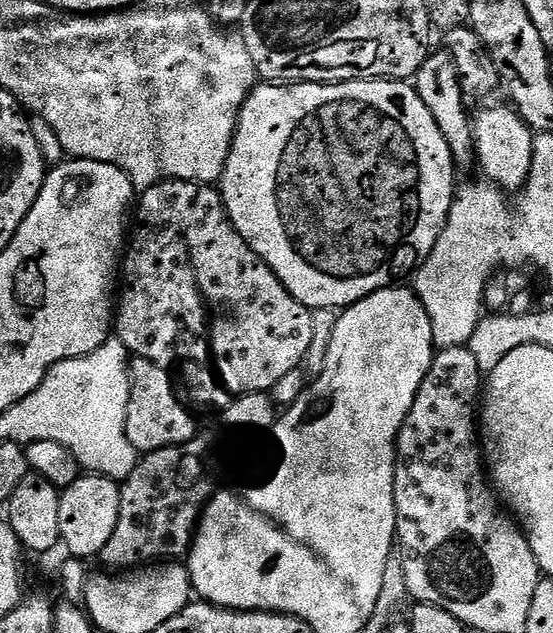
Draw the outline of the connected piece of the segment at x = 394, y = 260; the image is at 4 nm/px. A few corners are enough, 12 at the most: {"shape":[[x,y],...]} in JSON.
{"shape":[[263,82],[223,206],[295,301],[429,258],[455,158],[410,83]]}

